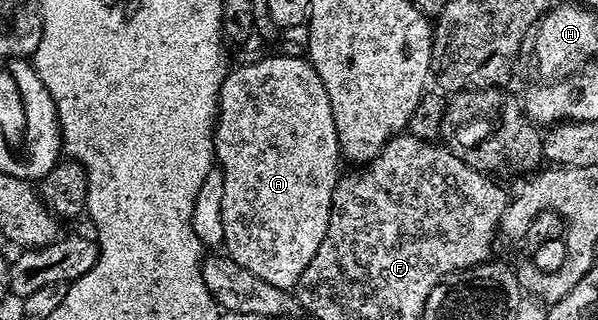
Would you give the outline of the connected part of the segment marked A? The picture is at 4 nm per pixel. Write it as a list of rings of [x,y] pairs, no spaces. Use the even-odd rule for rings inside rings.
[[[304,56],[301,57],[265,57],[262,61],[253,61],[250,65],[230,68],[223,79],[221,94],[217,100],[217,123],[213,130],[213,151],[219,166],[219,180],[222,187],[223,249],[227,256],[239,267],[247,267],[251,275],[272,283],[274,287],[292,290],[297,280],[307,271],[307,263],[315,259],[323,235],[327,235],[327,223],[333,206],[333,192],[337,186],[339,170],[337,161],[342,160],[341,148],[337,142],[335,119],[331,115],[331,99],[327,99],[327,87],[319,79],[315,67]]]

